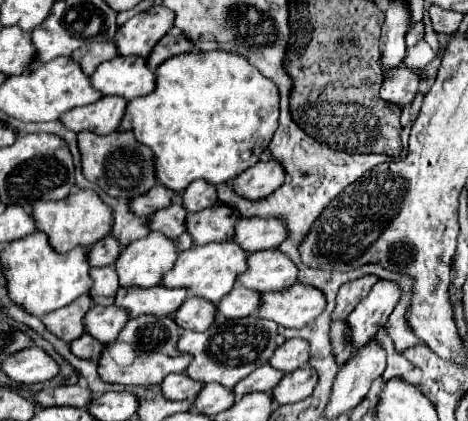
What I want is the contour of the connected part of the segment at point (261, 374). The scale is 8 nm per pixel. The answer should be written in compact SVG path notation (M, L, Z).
M260 366L258 370L254 370L254 374L250 374L250 378L244 378L242 382L238 382L238 386L234 386L234 394L236 396L244 396L244 394L250 394L250 392L266 392L270 394L272 388L278 384L278 380L282 378L284 374L274 370L272 366Z

